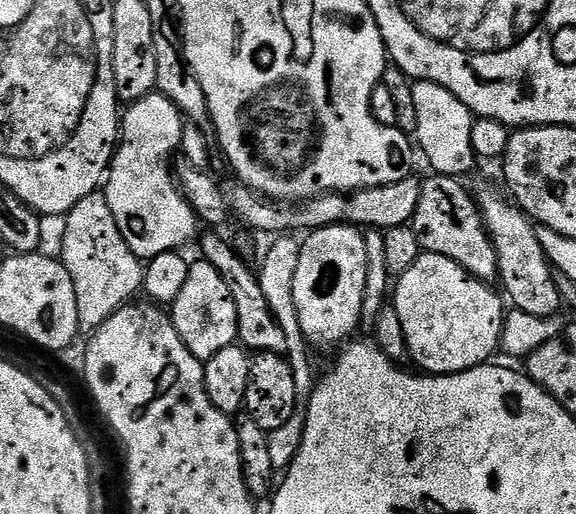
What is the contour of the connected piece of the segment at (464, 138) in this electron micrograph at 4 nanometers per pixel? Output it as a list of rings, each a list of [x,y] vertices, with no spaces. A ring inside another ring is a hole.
[[[416,81],[412,84],[416,119],[415,140],[432,165],[432,171],[439,176],[463,178],[476,163],[476,156],[470,143],[470,131],[474,115],[452,92],[446,91],[433,81]]]

